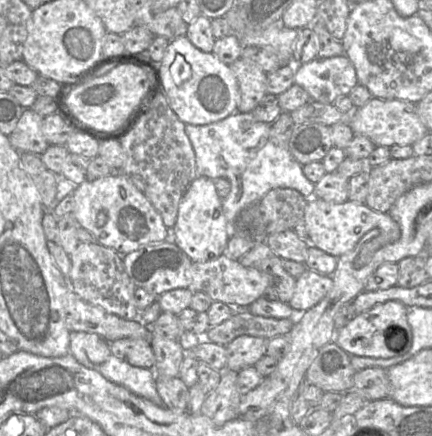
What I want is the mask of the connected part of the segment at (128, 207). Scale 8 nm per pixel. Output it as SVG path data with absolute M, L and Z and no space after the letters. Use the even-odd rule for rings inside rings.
M113 172L92 182L81 183L72 194L74 198L72 213L81 227L94 236L96 243L111 248L120 255L166 239L167 227L161 214L122 172ZM101 211L106 214L107 221L102 227L98 227L96 216Z

